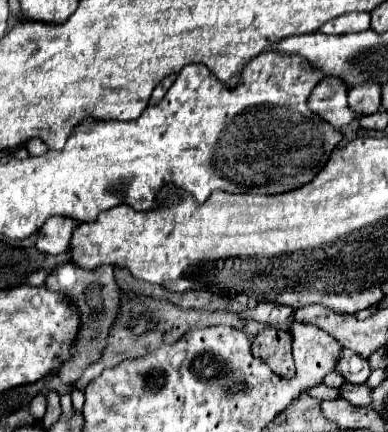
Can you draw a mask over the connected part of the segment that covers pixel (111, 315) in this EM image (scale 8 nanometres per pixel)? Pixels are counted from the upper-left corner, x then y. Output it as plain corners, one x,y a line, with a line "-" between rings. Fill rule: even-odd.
71,260
55,266
51,270
51,274
45,280
45,286
51,288
51,292
63,292
63,296
69,296
81,314
81,328
73,340
73,346
69,348
69,360
65,360
61,364
61,368
57,370
57,376
61,378
61,382
65,384
75,384
79,380
79,376
101,358
105,346
107,346
107,338
109,338
109,330
111,324
117,318
119,312
119,304
121,304
121,294
113,276
113,266
97,266
93,270
81,268
75,262
71,264

